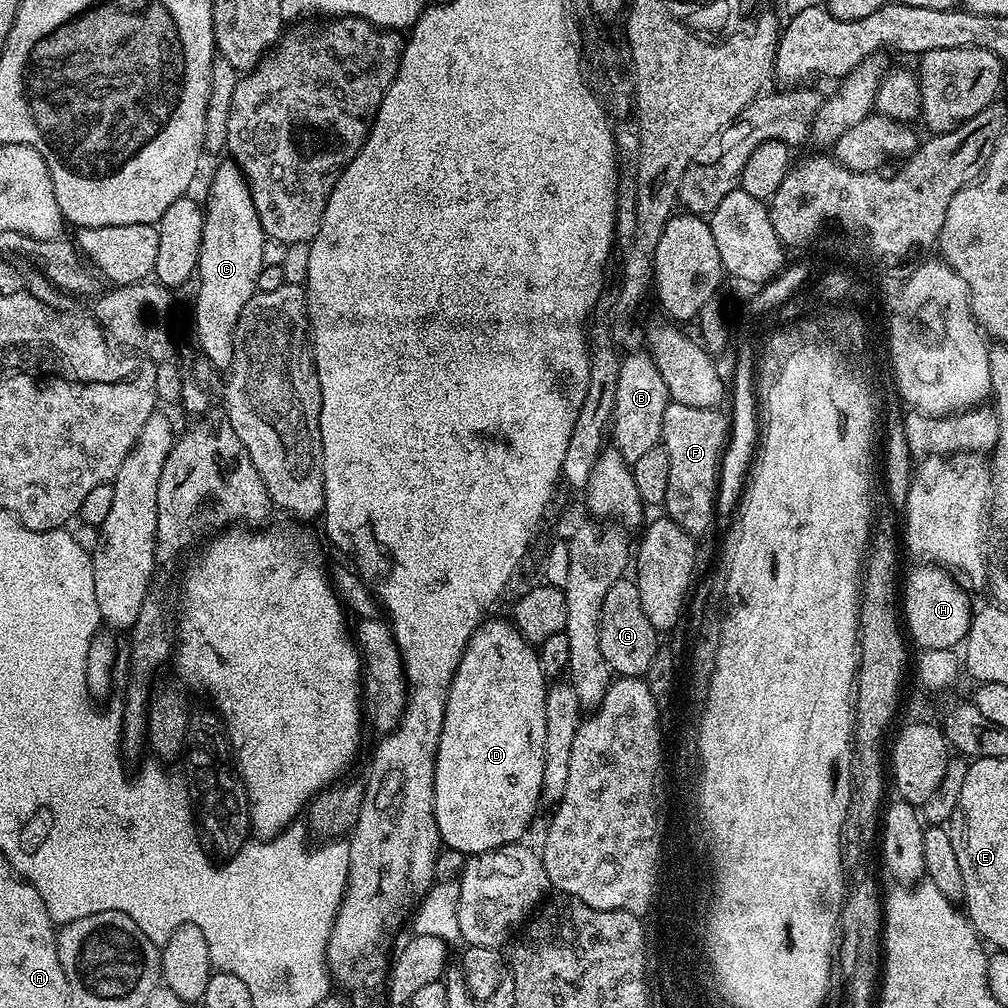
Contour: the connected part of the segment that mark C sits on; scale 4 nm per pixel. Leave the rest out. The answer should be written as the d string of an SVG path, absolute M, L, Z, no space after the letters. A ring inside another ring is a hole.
M235 162L220 164L212 181L208 184L208 205L203 205L204 233L200 243L200 263L198 265L198 280L200 276L200 289L196 292L196 344L200 352L216 368L227 370L232 366L234 354L234 330L246 302L257 293L256 283L259 272L266 265L264 258L264 244L266 237L262 226L258 222L256 207L244 175Z

